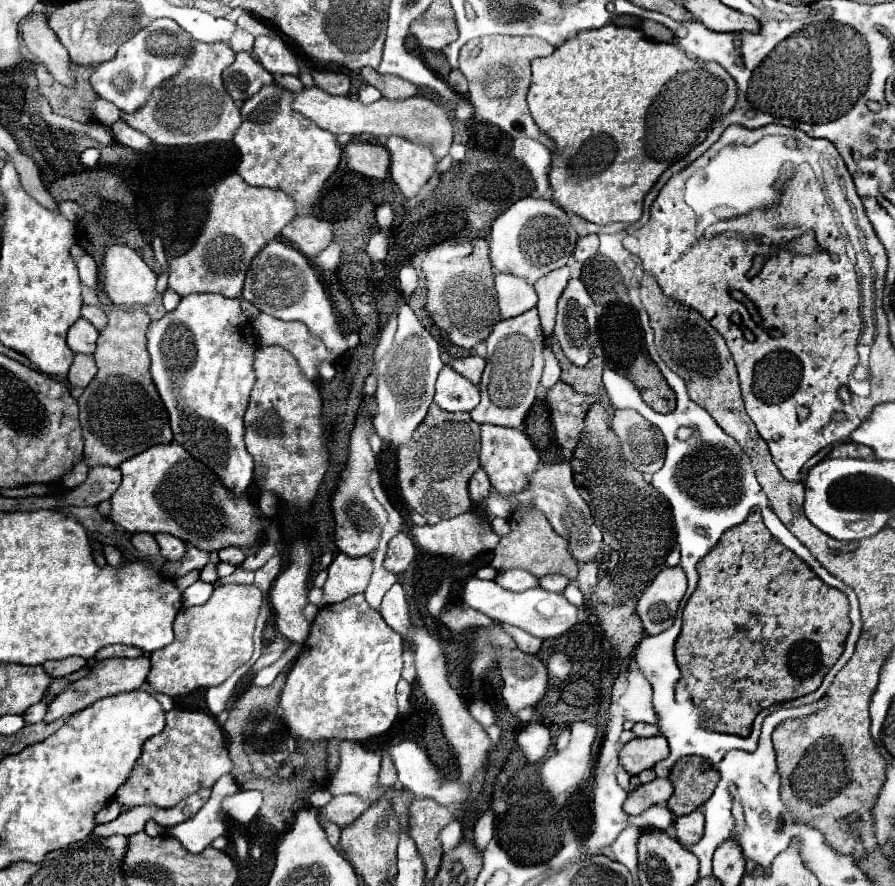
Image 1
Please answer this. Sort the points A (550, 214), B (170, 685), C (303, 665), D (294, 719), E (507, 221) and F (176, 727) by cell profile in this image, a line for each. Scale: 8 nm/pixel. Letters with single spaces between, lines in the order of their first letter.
A E
B
C D
F

